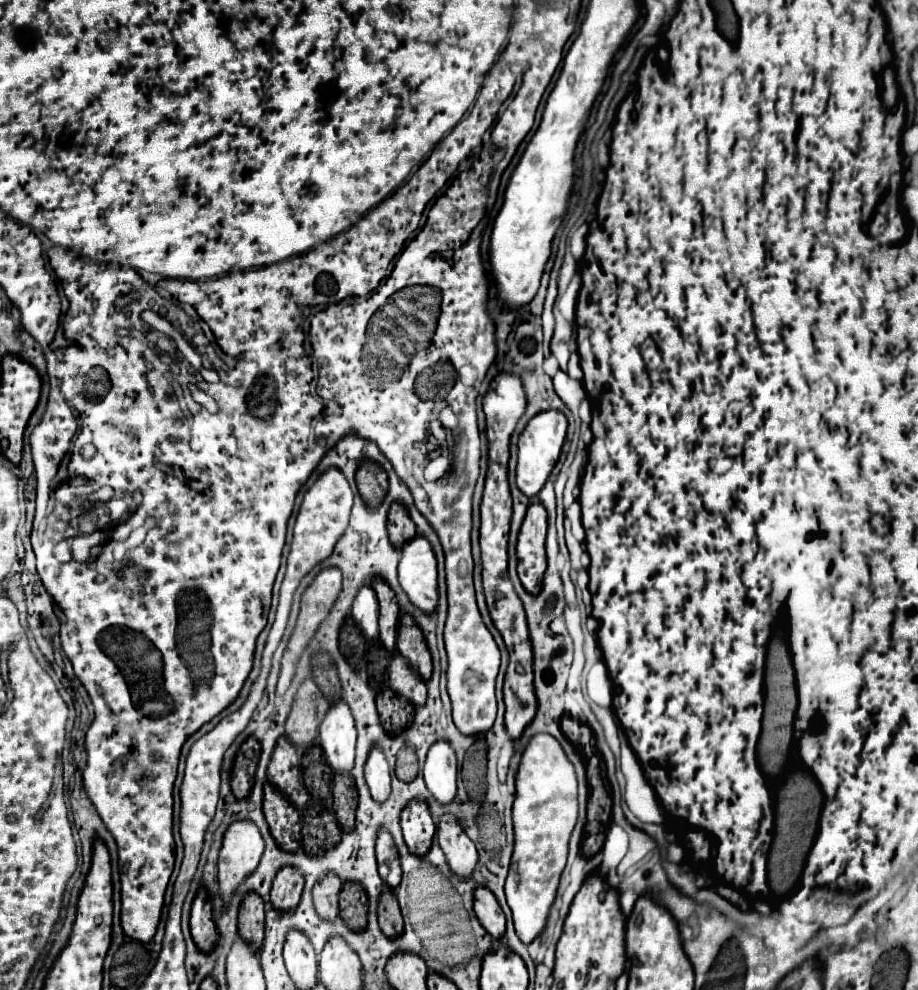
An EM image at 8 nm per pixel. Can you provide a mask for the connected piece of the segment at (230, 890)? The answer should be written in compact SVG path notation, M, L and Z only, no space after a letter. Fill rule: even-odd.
M235 821L227 827L219 851L221 899L231 899L239 883L255 871L263 855L263 839L255 823Z

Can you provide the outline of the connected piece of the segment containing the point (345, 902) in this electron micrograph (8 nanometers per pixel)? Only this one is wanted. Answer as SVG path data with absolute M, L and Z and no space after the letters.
M347 881L339 893L339 915L345 925L353 931L363 931L367 927L369 897L361 883Z

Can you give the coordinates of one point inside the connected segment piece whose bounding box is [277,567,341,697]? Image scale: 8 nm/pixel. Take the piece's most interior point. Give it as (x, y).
(318, 598)

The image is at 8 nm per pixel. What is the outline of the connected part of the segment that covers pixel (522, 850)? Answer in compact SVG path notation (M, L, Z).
M541 733L541 735L535 735L527 743L527 747L521 755L521 761L519 761L517 775L515 775L515 789L517 789L515 803L513 803L515 849L513 849L511 867L509 867L509 875L507 875L507 883L505 883L505 895L507 895L507 905L513 911L513 923L515 923L515 931L519 935L519 939L523 943L531 943L545 927L547 913L553 905L555 891L559 885L559 877L561 877L561 871L563 871L565 861L567 861L569 837L571 837L571 831L573 831L575 821L577 821L575 771L573 771L573 765L569 763L569 759L565 757L565 751L557 743L557 739L553 739L553 735Z

